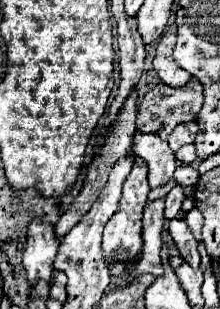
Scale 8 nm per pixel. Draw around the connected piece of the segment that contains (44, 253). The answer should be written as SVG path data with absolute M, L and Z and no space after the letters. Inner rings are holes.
M35 220L29 224L27 246L23 250L23 268L31 288L37 286L37 282L53 282L53 260L57 246L59 240L55 238L53 226L49 222Z

